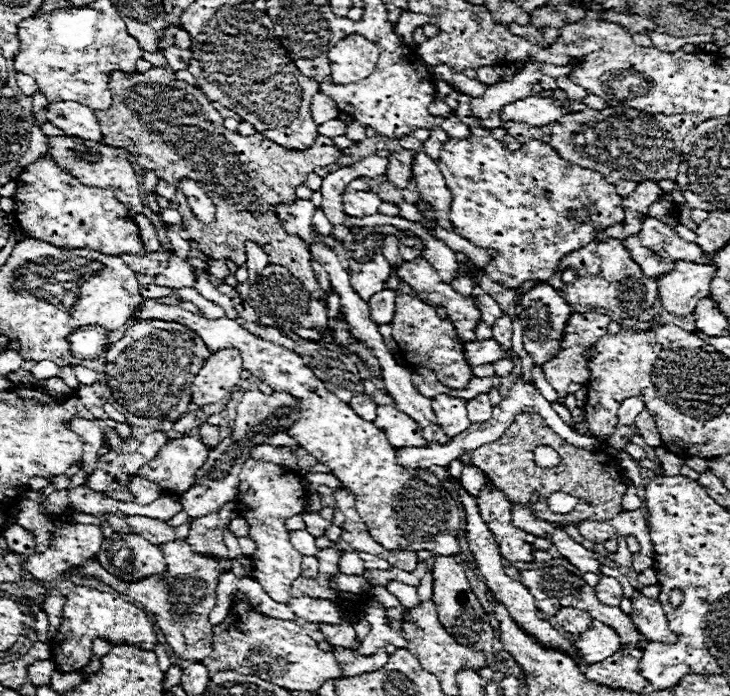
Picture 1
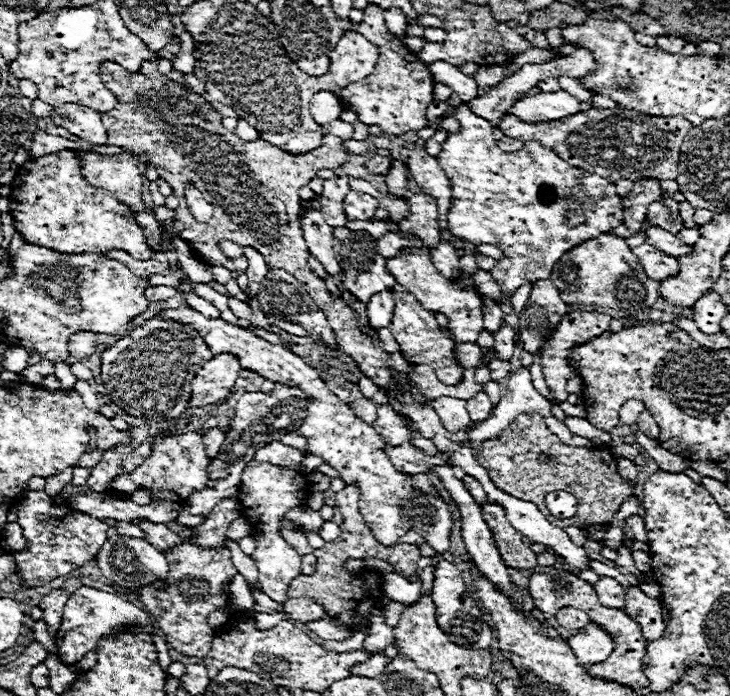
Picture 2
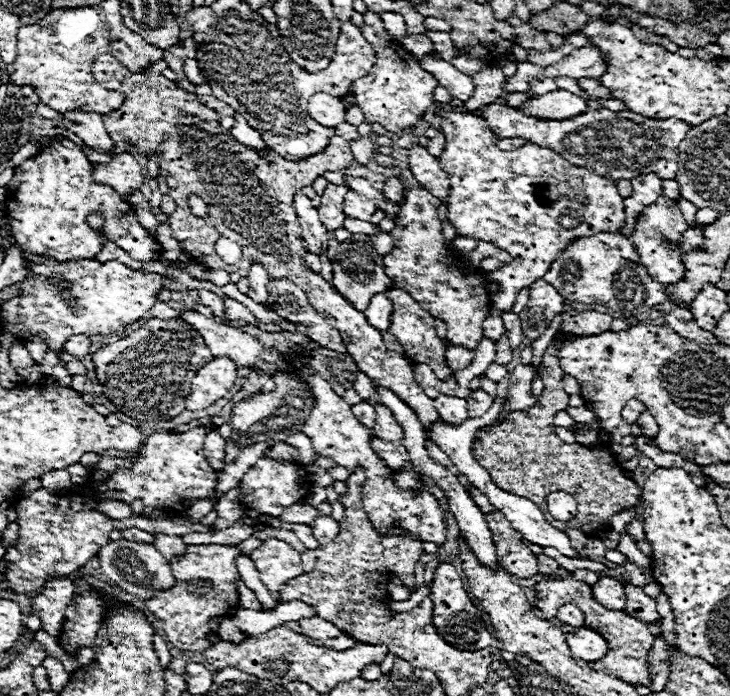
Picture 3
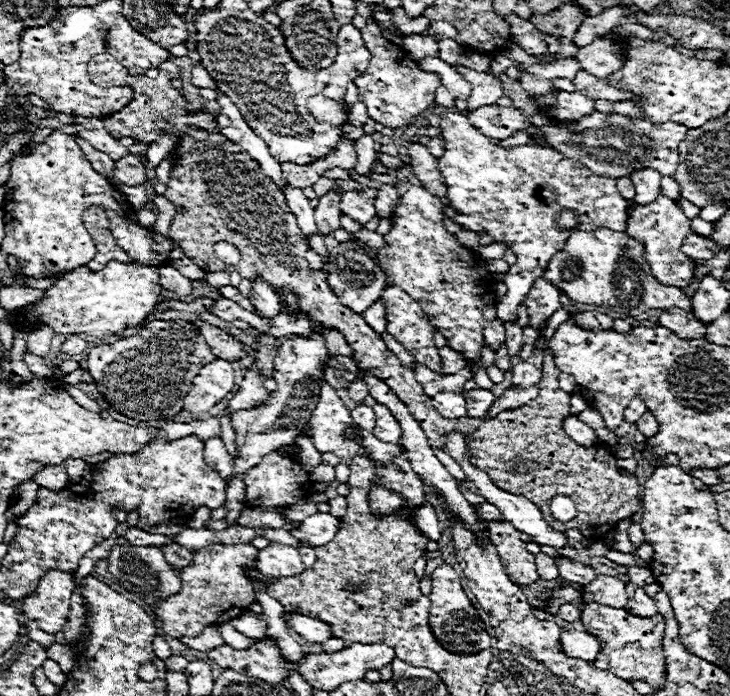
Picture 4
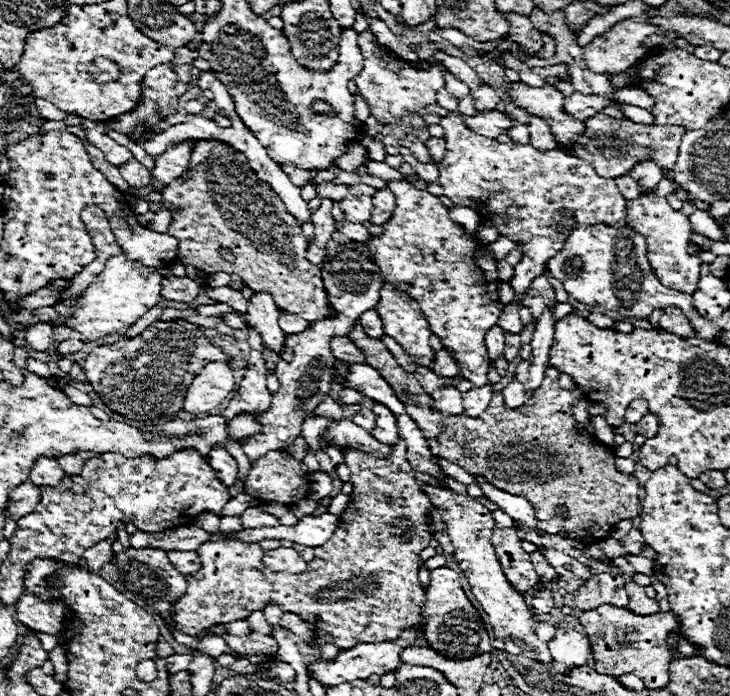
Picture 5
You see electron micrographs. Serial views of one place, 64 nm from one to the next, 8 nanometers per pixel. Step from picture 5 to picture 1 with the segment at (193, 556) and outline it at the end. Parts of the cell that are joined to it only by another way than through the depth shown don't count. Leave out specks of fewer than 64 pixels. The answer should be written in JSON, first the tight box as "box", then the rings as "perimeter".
{"box":[126,516,176,546],"perimeter":[[[128,516],[126,522],[134,528],[136,534],[144,536],[150,544],[160,546],[160,544],[176,540],[174,528],[168,526],[166,522],[160,522],[160,520],[154,520],[154,518],[146,518],[146,516]]]}

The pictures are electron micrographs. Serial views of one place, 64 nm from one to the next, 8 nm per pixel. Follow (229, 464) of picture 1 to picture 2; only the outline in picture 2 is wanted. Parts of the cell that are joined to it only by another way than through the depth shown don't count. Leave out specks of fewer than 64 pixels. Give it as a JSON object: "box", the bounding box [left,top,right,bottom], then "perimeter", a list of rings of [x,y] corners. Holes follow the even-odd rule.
{"box":[184,382,308,516],"perimeter":[[[276,382],[274,390],[270,394],[262,394],[262,392],[244,394],[234,408],[230,432],[226,434],[222,450],[210,462],[208,486],[202,492],[194,492],[188,500],[184,500],[184,510],[190,512],[192,516],[208,516],[220,500],[236,496],[238,488],[240,488],[240,476],[242,476],[246,464],[250,460],[254,460],[256,450],[278,440],[280,434],[296,432],[296,428],[302,424],[306,412],[308,412],[308,396],[304,392],[300,392],[300,388],[284,386],[280,382]],[[262,432],[274,432],[274,434],[262,434]]]}

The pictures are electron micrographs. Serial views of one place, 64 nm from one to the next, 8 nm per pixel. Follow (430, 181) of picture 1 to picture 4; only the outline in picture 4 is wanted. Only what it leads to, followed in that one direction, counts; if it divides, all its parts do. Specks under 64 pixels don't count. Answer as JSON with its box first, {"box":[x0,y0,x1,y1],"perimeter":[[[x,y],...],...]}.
{"box":[408,142,446,196],"perimeter":[[[412,142],[408,146],[408,156],[410,156],[410,164],[414,174],[418,176],[418,180],[422,182],[422,186],[432,192],[434,196],[444,196],[446,194],[446,184],[442,182],[442,176],[438,172],[438,160],[434,156],[430,156],[428,148]]]}

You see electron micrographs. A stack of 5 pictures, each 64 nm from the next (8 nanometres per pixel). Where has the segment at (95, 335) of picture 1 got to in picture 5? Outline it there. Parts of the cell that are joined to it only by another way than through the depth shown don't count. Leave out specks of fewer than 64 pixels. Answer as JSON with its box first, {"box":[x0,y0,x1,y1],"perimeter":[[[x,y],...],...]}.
{"box":[58,340,84,356],"perimeter":[[[64,340],[64,342],[60,342],[58,344],[58,352],[62,354],[62,356],[66,356],[66,354],[74,354],[74,352],[78,352],[78,350],[82,350],[84,348],[84,342],[82,340]]]}

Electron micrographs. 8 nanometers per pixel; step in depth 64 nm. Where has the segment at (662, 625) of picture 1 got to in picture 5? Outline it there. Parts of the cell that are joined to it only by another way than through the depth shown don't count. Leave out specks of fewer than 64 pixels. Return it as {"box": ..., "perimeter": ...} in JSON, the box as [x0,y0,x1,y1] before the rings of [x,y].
{"box":[626,582,660,616],"perimeter":[[[626,582],[626,590],[628,590],[628,598],[630,598],[628,608],[630,608],[634,614],[648,616],[648,614],[660,612],[658,602],[656,602],[654,598],[648,598],[642,586],[638,586],[638,584],[634,584],[634,582]]]}

